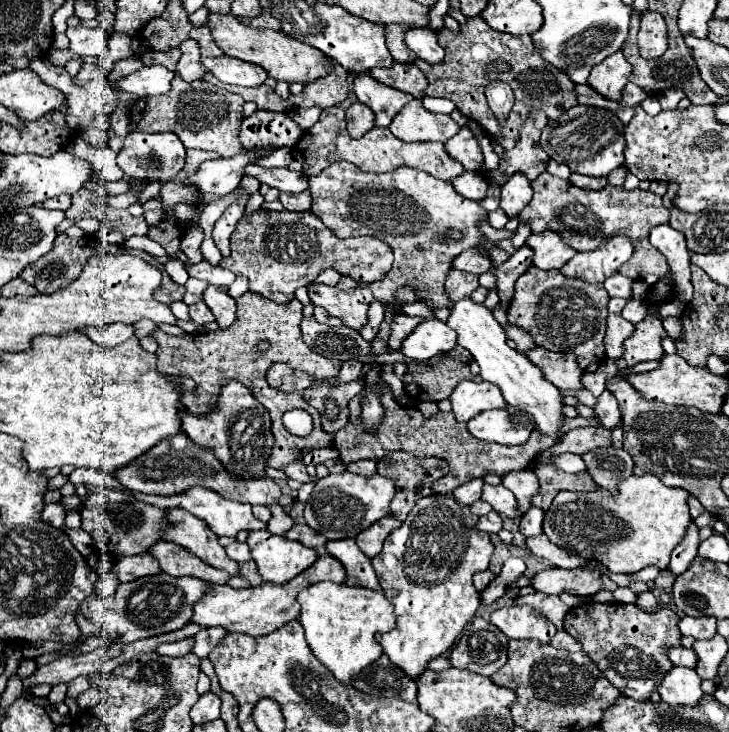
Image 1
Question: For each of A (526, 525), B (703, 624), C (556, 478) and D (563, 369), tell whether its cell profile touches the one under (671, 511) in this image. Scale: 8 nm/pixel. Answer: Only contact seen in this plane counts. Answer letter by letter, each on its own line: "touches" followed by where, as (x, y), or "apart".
A: touches (542, 521)
B: apart
C: touches (571, 491)
D: apart

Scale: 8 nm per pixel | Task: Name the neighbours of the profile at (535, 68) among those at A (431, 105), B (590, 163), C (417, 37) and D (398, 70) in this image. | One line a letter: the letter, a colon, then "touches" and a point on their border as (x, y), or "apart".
A: touches (442, 98)
B: touches (563, 112)
C: touches (443, 56)
D: touches (424, 74)

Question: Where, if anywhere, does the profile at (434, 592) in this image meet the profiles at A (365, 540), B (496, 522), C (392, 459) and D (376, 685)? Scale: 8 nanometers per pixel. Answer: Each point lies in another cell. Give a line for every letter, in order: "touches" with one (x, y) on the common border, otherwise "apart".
A: touches (386, 538)
B: touches (481, 530)
C: touches (414, 505)
D: touches (399, 667)

